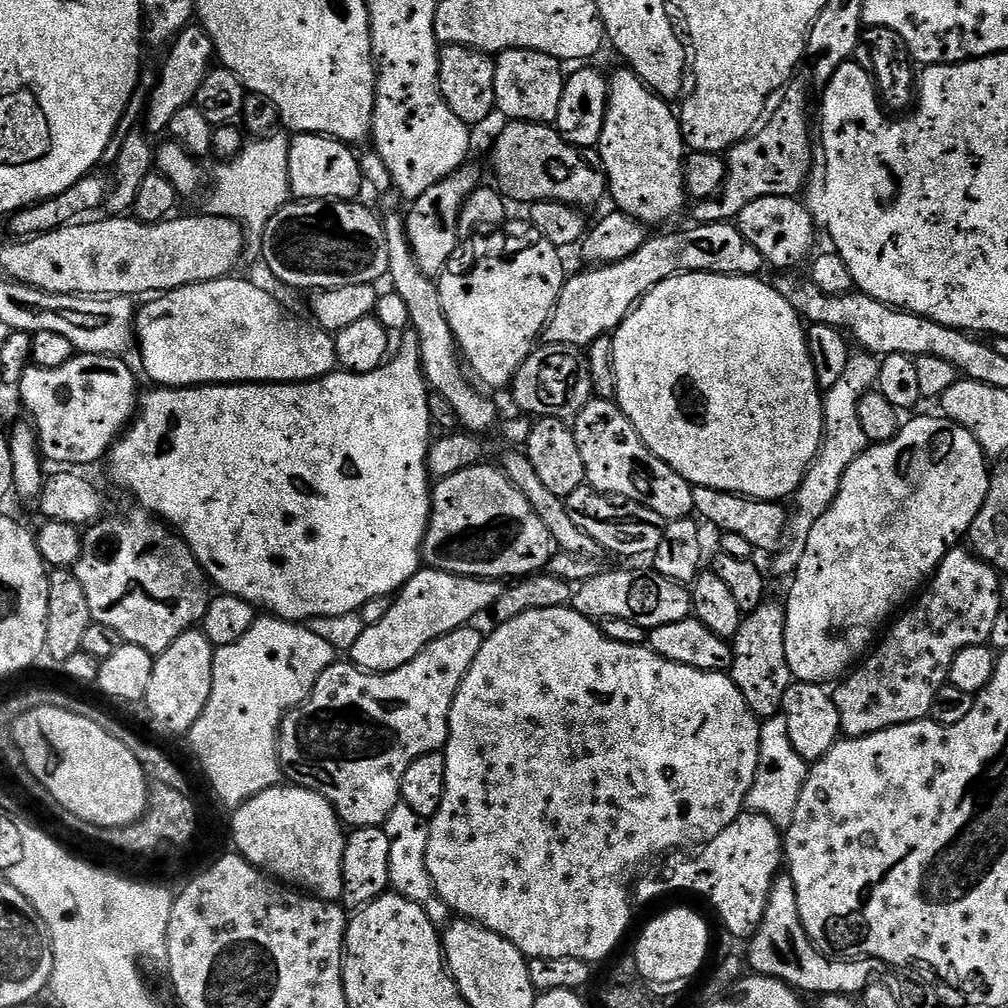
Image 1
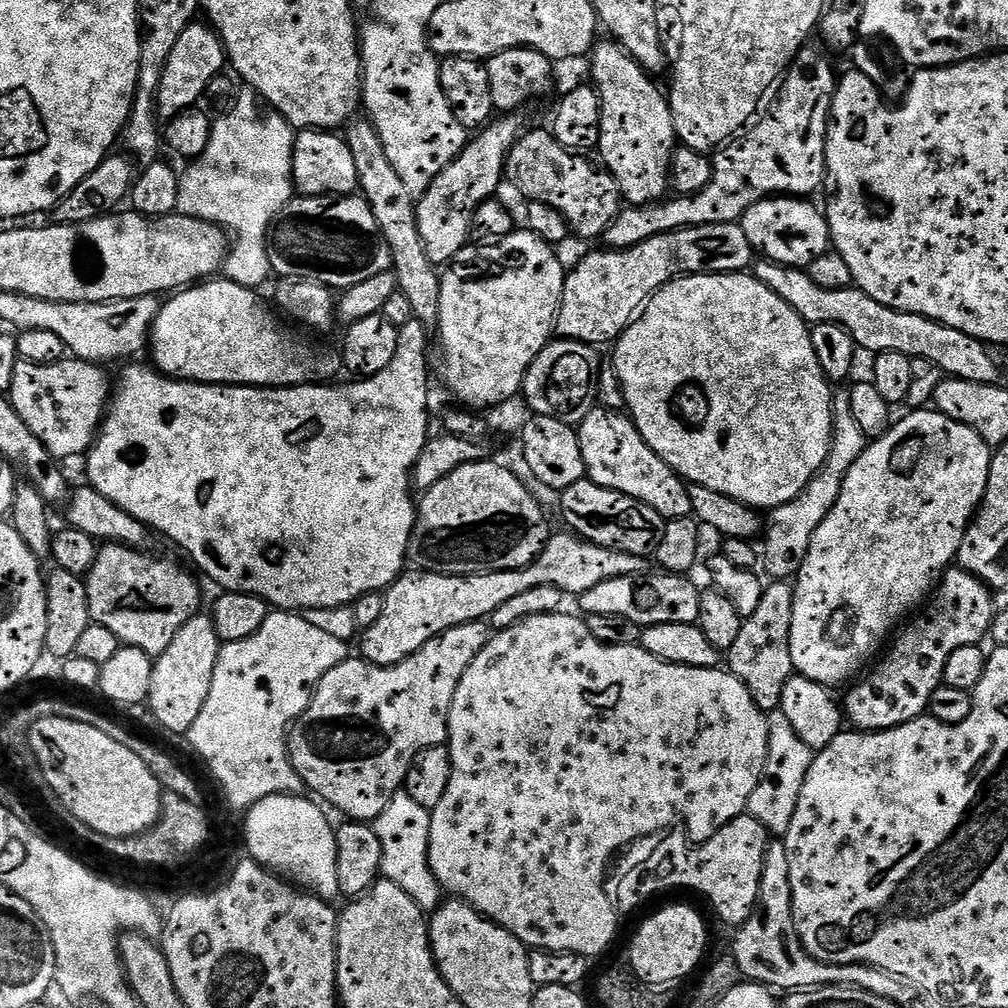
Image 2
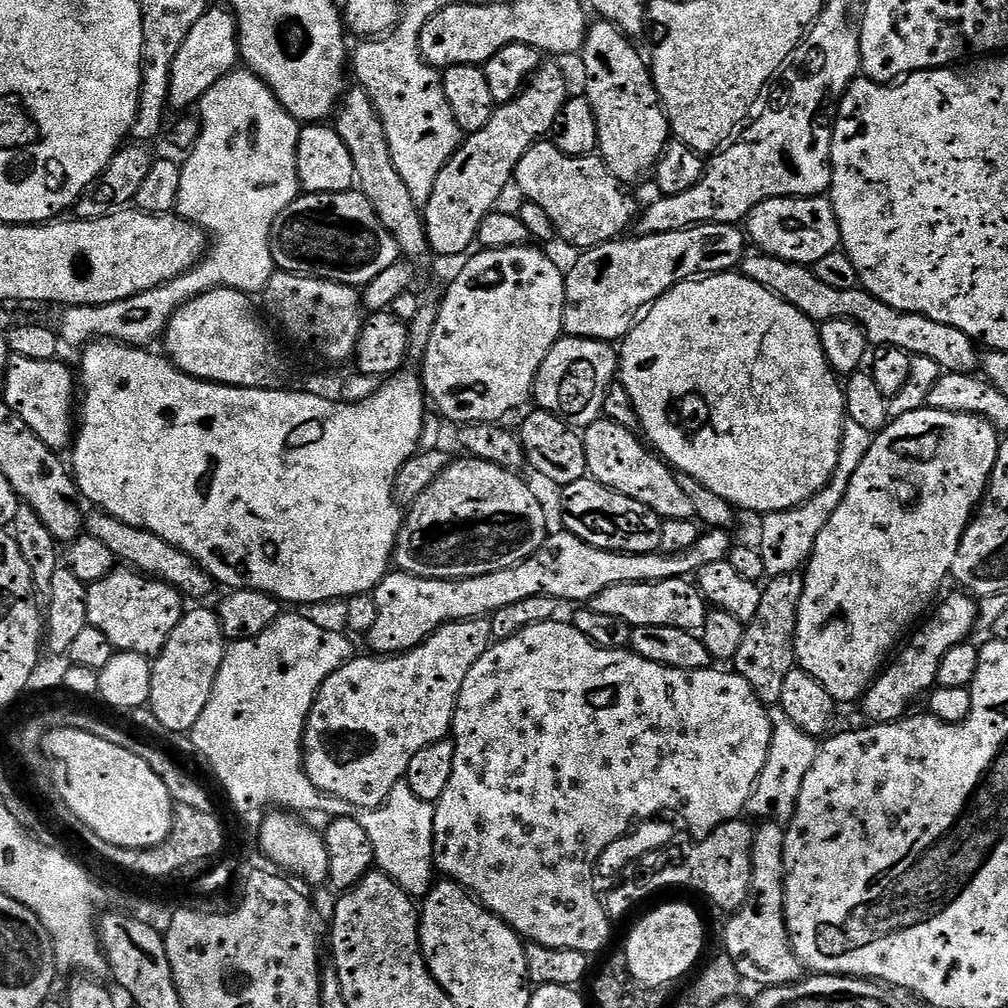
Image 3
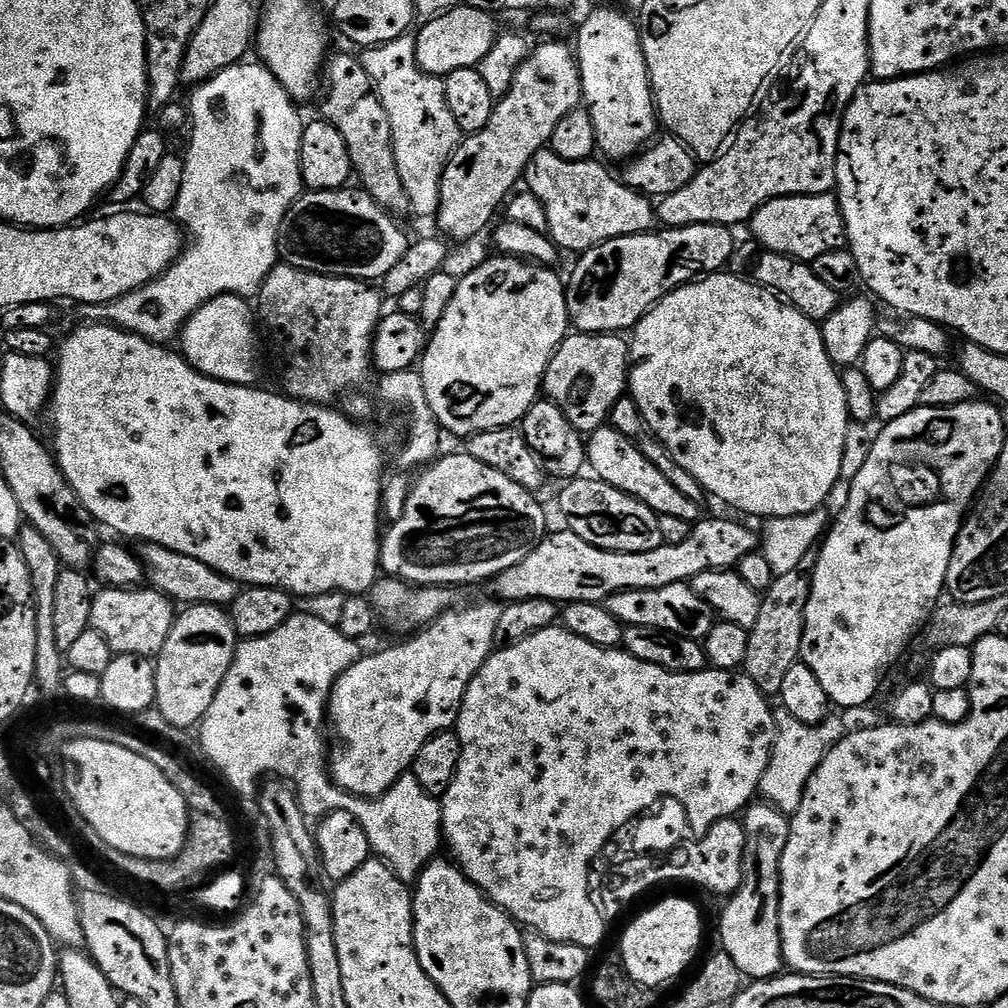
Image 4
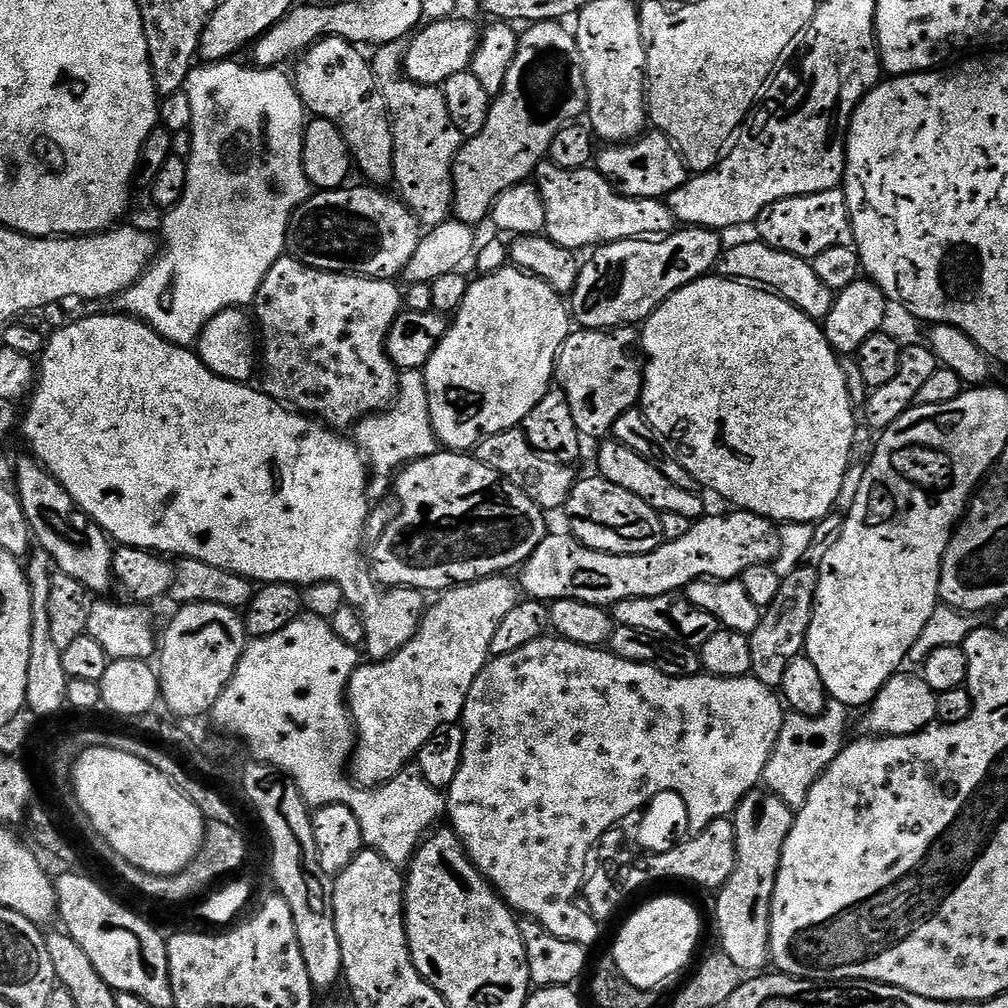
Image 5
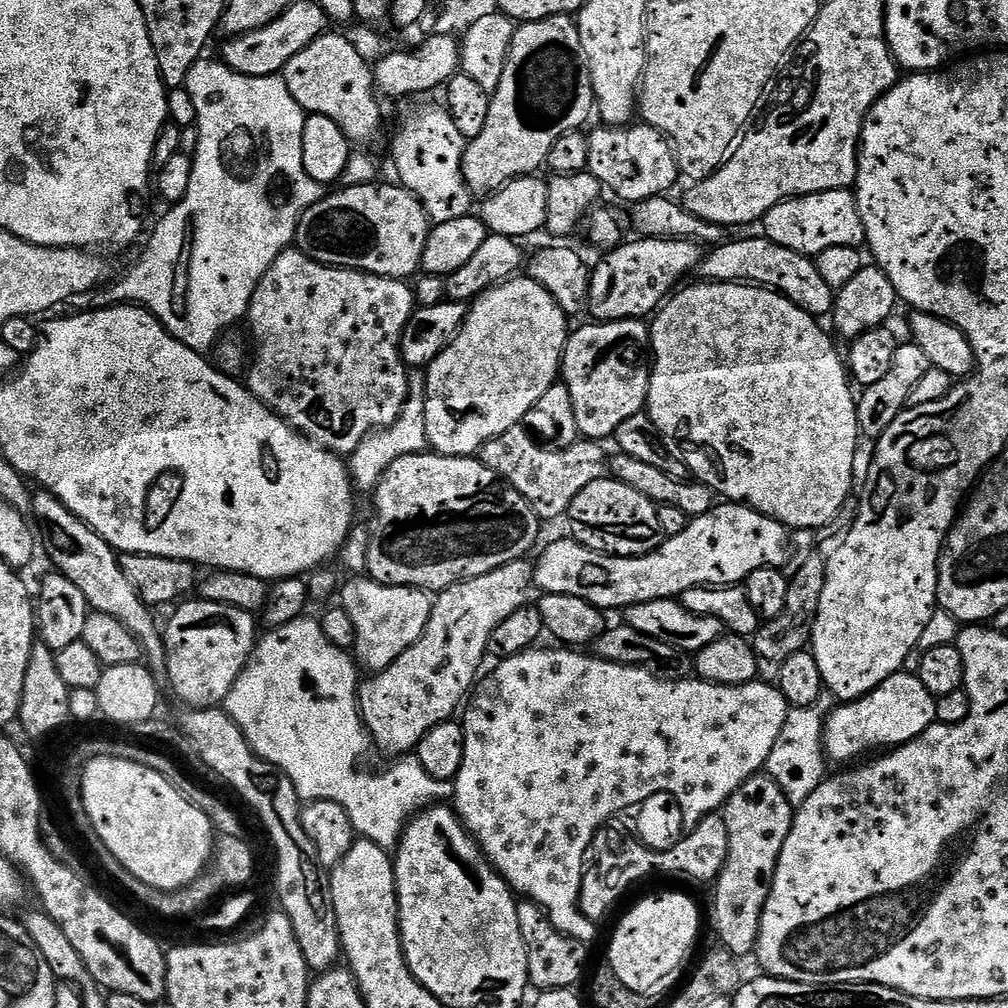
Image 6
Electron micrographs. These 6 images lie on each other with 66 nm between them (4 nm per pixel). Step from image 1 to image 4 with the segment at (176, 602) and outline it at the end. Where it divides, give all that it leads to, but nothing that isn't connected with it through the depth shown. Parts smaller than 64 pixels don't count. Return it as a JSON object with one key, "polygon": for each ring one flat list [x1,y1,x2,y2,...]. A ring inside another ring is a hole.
{"polygon":[[141,586,139,588,105,587,100,591,97,591,92,598,91,627,96,628,98,634,102,634,102,638,106,638,106,642,110,642,113,653,121,656,155,657,162,650,172,625,176,622,177,605,151,586]]}

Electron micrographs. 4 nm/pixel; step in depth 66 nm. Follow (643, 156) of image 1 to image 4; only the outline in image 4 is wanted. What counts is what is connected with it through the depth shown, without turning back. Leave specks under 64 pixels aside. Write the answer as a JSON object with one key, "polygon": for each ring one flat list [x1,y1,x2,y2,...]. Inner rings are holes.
{"polygon":[[596,8,581,22,574,51,584,91,582,100,594,122,599,155,627,162,657,135,658,129,637,21,616,8]]}

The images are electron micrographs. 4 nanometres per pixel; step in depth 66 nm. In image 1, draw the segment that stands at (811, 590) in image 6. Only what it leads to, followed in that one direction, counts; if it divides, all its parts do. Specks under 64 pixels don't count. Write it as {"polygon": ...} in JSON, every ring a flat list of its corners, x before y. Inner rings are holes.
{"polygon":[[765,602,758,610,747,613,740,621,736,639,731,641,732,666,730,675,734,686,746,698,746,706,761,721,781,715,786,690,794,683,790,662,786,662,786,614,784,604]]}

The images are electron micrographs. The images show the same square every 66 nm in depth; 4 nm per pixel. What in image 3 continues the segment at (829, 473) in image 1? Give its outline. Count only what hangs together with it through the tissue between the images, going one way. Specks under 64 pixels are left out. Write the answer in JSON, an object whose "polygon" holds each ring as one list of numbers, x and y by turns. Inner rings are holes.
{"polygon":[[848,420,843,428,838,466,835,467,834,474,827,486,812,496,804,505,791,508,790,511,770,512,763,515,758,547,760,553,763,554,767,577,797,572,807,563,812,555,813,544,817,541,818,534,841,505,842,498,848,492,849,480,862,462,862,458,870,450,873,439,873,433,862,430,862,426,858,426,858,422]]}

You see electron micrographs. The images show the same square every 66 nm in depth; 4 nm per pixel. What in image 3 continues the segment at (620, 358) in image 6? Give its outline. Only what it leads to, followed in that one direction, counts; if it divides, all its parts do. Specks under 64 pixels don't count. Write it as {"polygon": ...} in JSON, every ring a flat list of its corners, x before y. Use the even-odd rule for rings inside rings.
{"polygon":[[565,335,557,340,556,345,546,354,546,362,534,378,531,399,536,400,535,407,541,412,554,414,562,422,577,430,589,428,595,420,601,419,608,388,618,376,618,352,611,343,602,340,587,340,581,336]]}

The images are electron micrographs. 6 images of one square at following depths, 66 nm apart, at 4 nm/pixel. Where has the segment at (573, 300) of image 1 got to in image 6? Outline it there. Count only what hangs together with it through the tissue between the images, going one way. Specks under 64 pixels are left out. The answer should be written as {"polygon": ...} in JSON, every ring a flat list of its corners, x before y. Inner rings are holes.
{"polygon":[[671,238,630,240,605,251,596,268,594,264,591,269,586,312,587,315,592,315,589,317,593,321,639,320,651,317,665,303,669,293,681,283,679,280,687,272,695,273,699,269,702,248,691,240]]}

